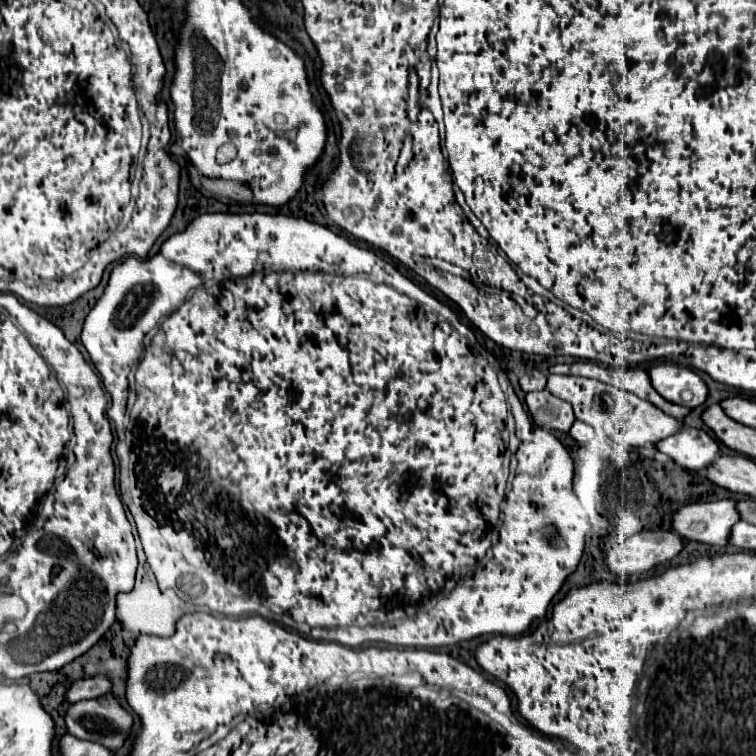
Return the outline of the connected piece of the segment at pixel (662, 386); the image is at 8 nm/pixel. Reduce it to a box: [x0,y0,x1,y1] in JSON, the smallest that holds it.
[649,364,707,408]

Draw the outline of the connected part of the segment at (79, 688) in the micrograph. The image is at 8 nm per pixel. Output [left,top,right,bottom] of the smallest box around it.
[65,676,111,704]

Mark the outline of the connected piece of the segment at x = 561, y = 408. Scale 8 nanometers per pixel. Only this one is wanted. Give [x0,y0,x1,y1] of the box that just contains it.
[525,392,575,432]

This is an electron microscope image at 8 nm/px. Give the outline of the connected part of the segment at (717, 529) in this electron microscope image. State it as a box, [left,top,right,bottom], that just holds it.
[671,500,739,546]

